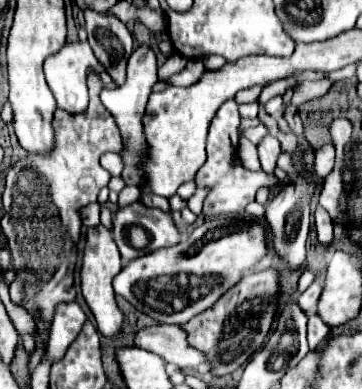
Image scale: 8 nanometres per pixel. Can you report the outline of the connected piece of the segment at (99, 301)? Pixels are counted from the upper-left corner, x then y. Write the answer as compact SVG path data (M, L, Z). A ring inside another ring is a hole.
M97 225L87 231L87 243L85 243L85 257L83 257L83 269L81 269L81 291L83 297L97 321L97 329L103 337L111 339L121 331L121 325L125 321L123 311L117 307L115 301L115 291L113 291L113 277L121 271L121 255L119 249L111 237L111 233L103 227Z

